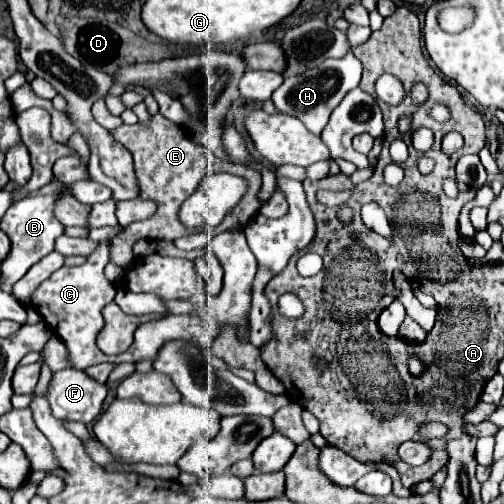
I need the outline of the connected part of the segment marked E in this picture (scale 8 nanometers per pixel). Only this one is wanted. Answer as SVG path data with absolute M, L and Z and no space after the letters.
M161 114L151 116L151 120L147 124L121 126L121 128L113 130L111 134L115 136L115 140L119 140L123 146L127 146L127 150L133 154L135 176L139 182L139 198L157 202L157 212L149 220L129 224L125 228L125 232L113 240L111 262L119 264L119 266L127 266L133 260L131 248L137 240L141 240L141 238L145 238L145 240L177 240L181 236L191 234L191 230L187 230L179 222L179 216L177 216L179 206L183 204L185 198L189 198L199 188L199 182L207 174L205 168L209 166L209 162L211 162L211 172L223 172L223 170L227 170L227 166L223 162L215 160L213 154L207 152L207 148L197 146L193 140L189 140L187 132L181 126L173 124L171 120L167 120Z

